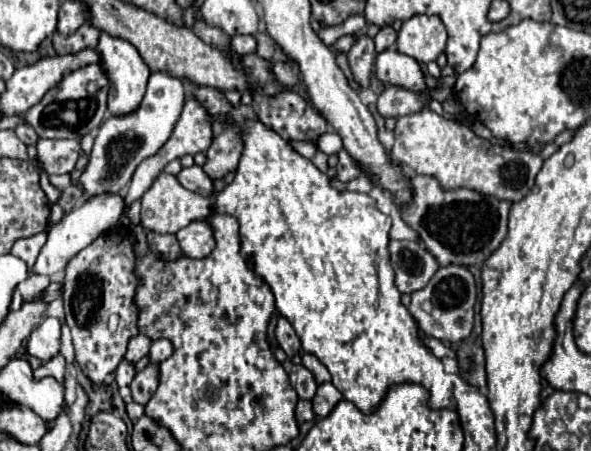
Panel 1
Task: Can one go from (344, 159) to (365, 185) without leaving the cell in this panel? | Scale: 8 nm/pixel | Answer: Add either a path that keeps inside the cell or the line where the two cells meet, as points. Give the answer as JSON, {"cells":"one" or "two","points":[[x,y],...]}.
{"cells":"two","points":[[342,185],[350,183],[353,179],[358,178],[358,176],[362,174],[362,172]]}

